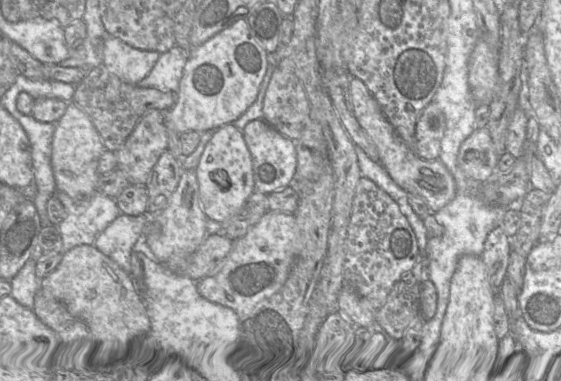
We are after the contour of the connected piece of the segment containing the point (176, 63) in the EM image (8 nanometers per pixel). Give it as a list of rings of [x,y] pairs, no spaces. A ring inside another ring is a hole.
[[[174,46],[161,53],[148,75],[136,85],[143,88],[156,88],[177,93],[188,53]]]

